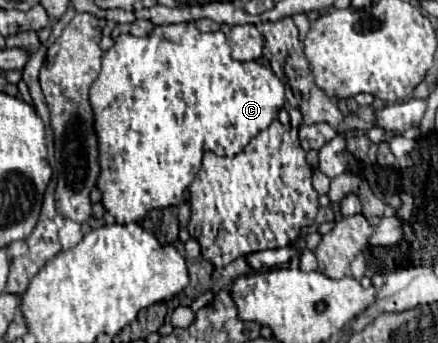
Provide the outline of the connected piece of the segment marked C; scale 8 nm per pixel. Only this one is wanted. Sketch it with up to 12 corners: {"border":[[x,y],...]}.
{"border":[[194,23],[120,35],[90,87],[102,205],[180,203],[284,105]]}

